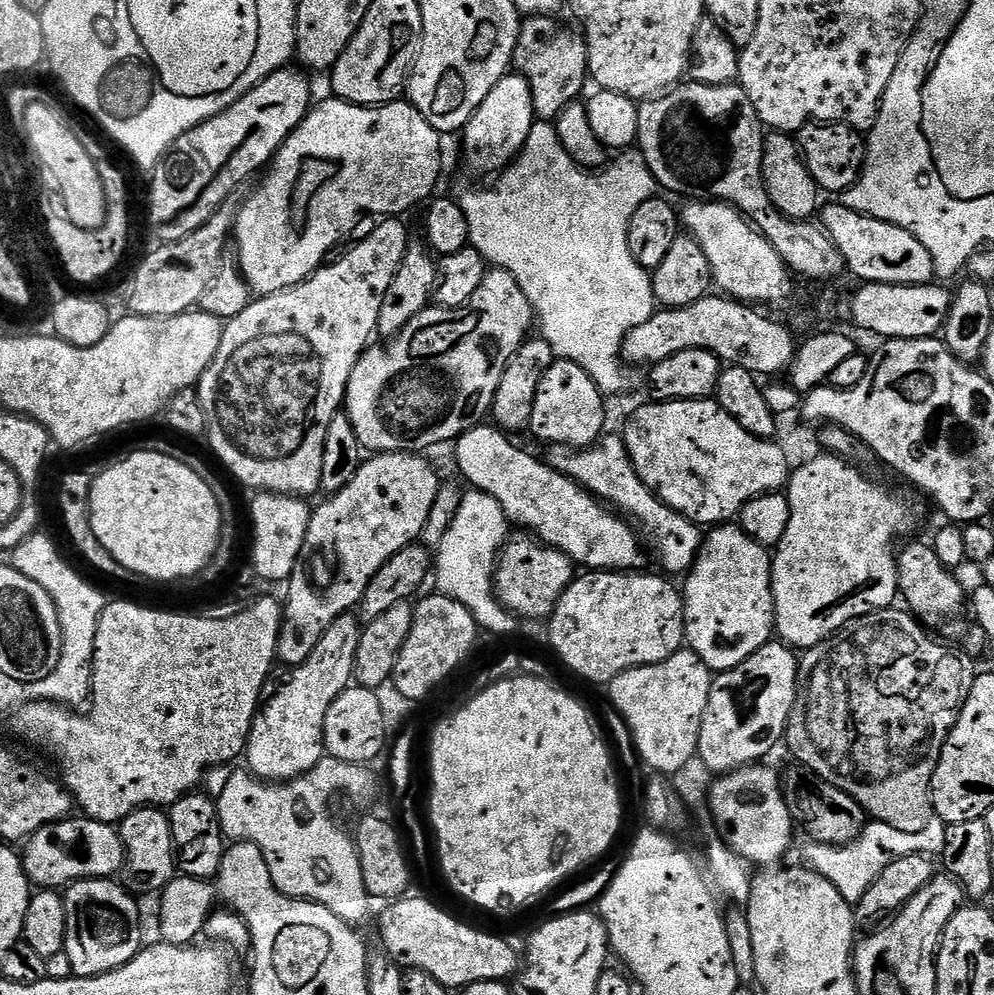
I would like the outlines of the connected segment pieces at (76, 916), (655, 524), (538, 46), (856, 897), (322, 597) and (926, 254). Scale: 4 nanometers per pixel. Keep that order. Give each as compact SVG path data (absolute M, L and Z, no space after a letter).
M112 878L79 880L68 885L63 893L66 906L63 955L68 956L71 975L101 976L112 972L134 959L145 943L144 928L140 925L140 908L131 896L133 893L123 883L120 885L116 882Z
M605 434L589 448L579 450L556 448L553 453L550 457L552 467L557 468L575 484L591 492L597 500L611 506L617 513L627 517L633 525L638 526L639 535L651 559L653 556L665 568L663 569L665 573L673 572L673 574L668 574L680 578L691 572L692 563L696 561L696 556L700 553L701 525L678 514L670 506L666 506L644 485L642 478L638 478L630 462L630 454L619 435Z
M555 15L530 16L521 23L516 49L512 55L512 68L530 86L532 111L541 121L552 122L566 110L566 106L577 103L584 80L588 74L588 45L583 35L563 28Z
M934 818L926 830L918 830L918 834L910 834L907 830L894 830L894 826L886 826L879 822L868 822L864 831L846 845L824 845L809 843L804 856L808 859L807 867L822 878L826 878L836 887L838 894L846 898L846 902L855 906L874 886L874 878L890 866L898 858L906 858L910 854L939 857L946 846L946 830L948 825L939 818Z
M381 452L373 455L372 460L365 459L352 481L341 492L333 492L319 509L312 513L312 521L306 530L306 542L302 546L301 561L286 581L289 588L288 601L283 601L284 620L280 623L280 637L276 654L281 665L295 666L306 662L318 646L322 634L334 622L334 618L351 613L359 605L370 578L382 570L382 566L398 550L417 543L421 539L424 527L428 524L428 515L440 496L440 476L436 468L427 460L427 455L414 452Z
M843 202L827 204L823 205L819 213L819 223L842 254L847 271L853 272L857 281L902 286L933 283L936 271L930 250L926 250L926 246L922 246L922 242L918 242L914 234L902 230L902 226L882 222L858 210L850 210Z

